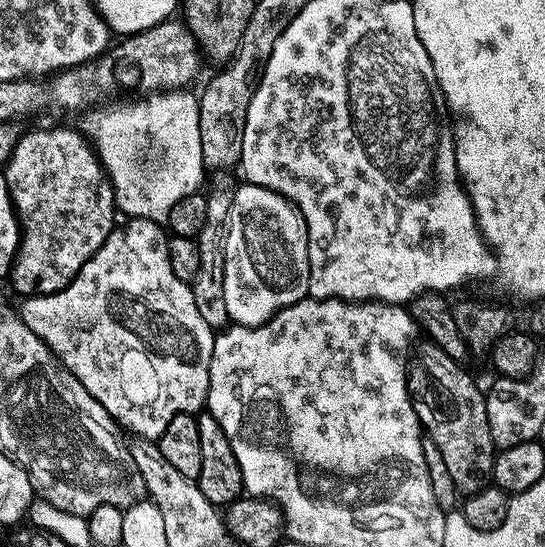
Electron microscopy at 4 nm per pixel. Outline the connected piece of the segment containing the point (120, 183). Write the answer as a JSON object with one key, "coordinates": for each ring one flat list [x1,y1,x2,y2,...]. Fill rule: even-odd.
{"coordinates":[[158,91,135,100,138,102,134,105,105,113,98,107,83,114,82,132,103,163,112,181,117,210,123,216,125,213,125,218,167,222,170,207,205,184,206,166,198,127,200,102,195,92,188,92,192,91]]}

